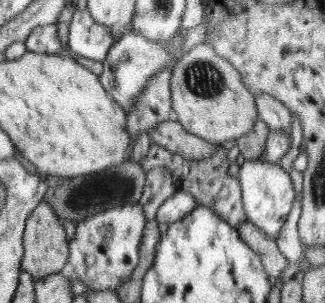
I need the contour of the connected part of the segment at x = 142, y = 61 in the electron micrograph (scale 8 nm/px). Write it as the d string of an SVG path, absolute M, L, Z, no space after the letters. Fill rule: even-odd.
M179 29L177 35L166 42L150 42L137 32L128 31L112 47L103 61L103 72L99 77L104 89L107 89L126 113L132 105L135 105L135 99L142 94L144 86L148 84L148 78L166 68L176 58L185 33L186 30Z

